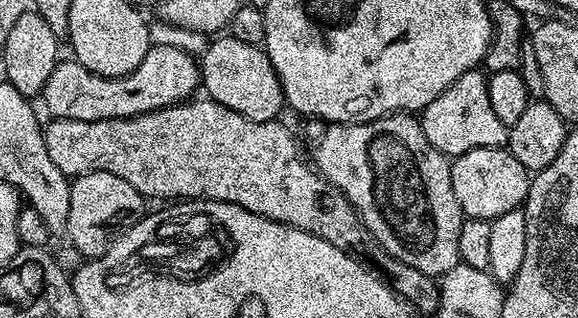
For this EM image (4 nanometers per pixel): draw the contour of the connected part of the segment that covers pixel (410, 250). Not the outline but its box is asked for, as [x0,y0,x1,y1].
[312,112,466,278]

